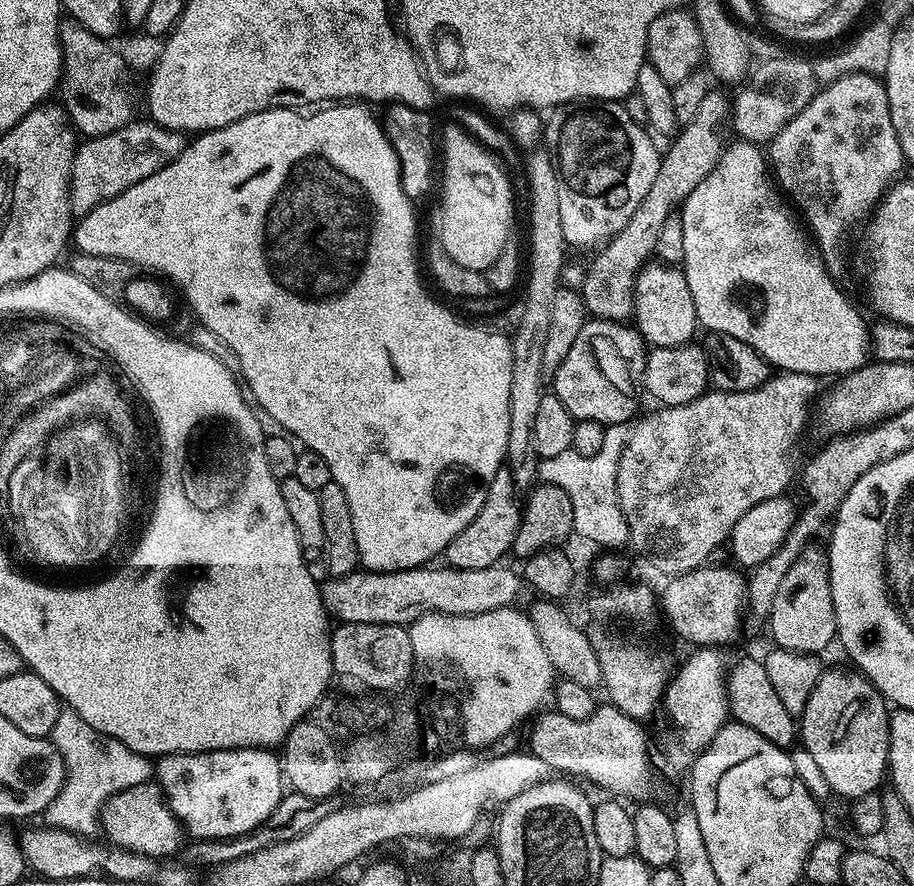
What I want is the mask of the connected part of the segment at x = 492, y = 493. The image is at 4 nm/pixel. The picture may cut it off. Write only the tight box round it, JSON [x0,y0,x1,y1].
[442,467,522,570]

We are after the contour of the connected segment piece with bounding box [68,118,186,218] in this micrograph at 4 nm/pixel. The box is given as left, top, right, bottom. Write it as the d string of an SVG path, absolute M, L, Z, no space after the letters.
M133 119L132 123L122 126L122 130L114 130L105 136L85 139L77 147L76 153L72 155L72 177L68 191L73 217L84 216L102 202L106 202L110 198L118 198L118 194L122 194L122 190L130 190L130 186L142 182L142 178L150 178L150 174L162 170L162 166L166 166L170 162L174 162L174 158L178 158L178 154L184 149L185 137L179 132L172 132L160 124L152 123L151 119L140 119Z

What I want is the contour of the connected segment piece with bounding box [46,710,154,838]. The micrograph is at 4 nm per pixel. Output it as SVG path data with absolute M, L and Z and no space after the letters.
M71 710L60 711L50 739L62 754L66 771L62 790L46 810L47 823L51 827L65 828L85 838L95 837L108 800L122 790L147 784L153 779L154 764L149 757L122 746L122 742L114 738L103 736Z

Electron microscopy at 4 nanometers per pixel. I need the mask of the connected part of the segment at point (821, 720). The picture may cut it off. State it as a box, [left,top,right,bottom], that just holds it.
[798,667,890,801]

